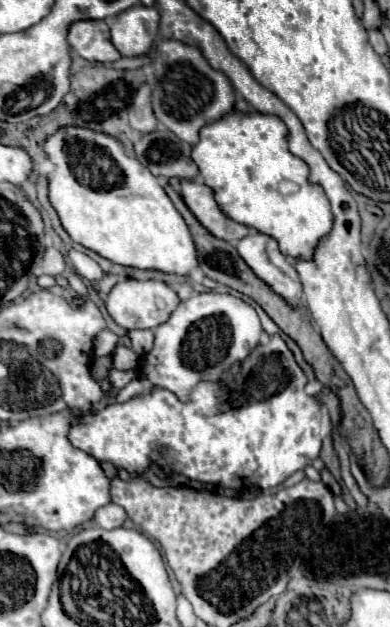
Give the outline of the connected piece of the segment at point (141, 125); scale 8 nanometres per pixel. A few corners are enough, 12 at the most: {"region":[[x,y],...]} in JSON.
{"region":[[139,87],[129,107],[129,125],[139,135],[155,131],[151,89]]}

